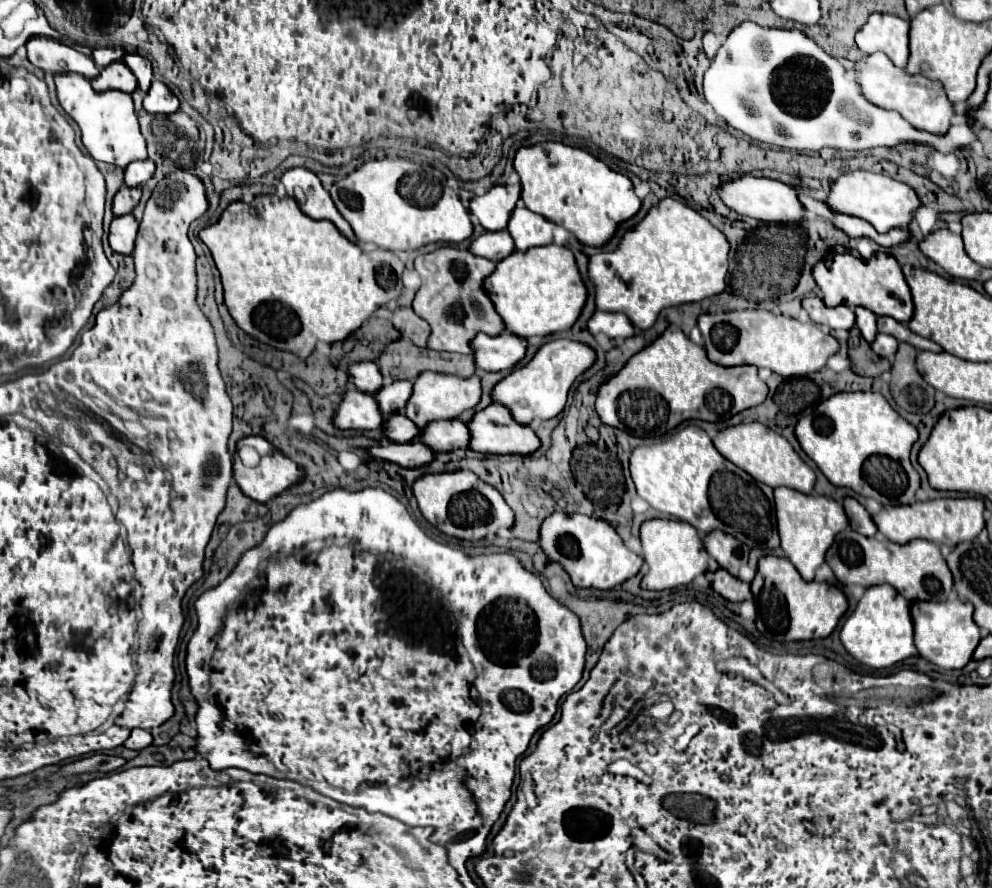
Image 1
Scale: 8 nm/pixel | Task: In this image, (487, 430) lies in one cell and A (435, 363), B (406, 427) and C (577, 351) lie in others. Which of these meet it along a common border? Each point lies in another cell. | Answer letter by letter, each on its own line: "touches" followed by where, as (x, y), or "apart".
A: apart
B: apart
C: touches (511, 414)

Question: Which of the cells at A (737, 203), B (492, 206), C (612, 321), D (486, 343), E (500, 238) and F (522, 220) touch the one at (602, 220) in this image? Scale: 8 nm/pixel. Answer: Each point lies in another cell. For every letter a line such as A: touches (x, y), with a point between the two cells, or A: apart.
A: apart
B: touches (520, 191)
C: apart
D: apart
E: apart
F: touches (537, 213)

